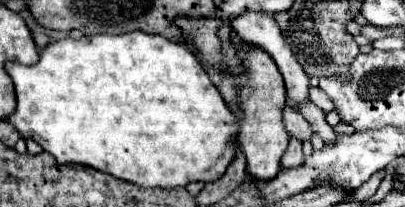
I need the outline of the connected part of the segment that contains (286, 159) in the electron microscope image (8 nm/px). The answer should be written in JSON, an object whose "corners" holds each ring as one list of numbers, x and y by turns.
{"corners":[[291,138,289,140,289,148,281,158,281,168,295,168,295,166,303,166,303,152,301,152,301,142]]}

